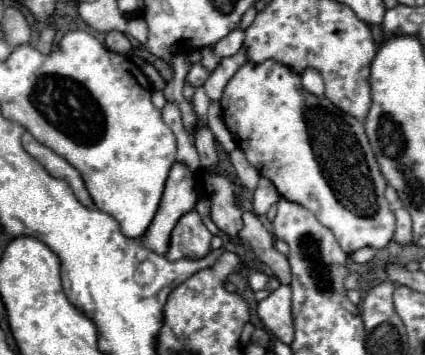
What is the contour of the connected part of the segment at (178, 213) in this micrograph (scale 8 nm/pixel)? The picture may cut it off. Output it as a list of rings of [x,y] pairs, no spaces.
[[[176,161],[170,169],[160,207],[146,233],[140,237],[140,243],[158,255],[164,255],[170,245],[172,229],[182,215],[196,207],[196,201],[198,193],[194,185],[194,173]]]

